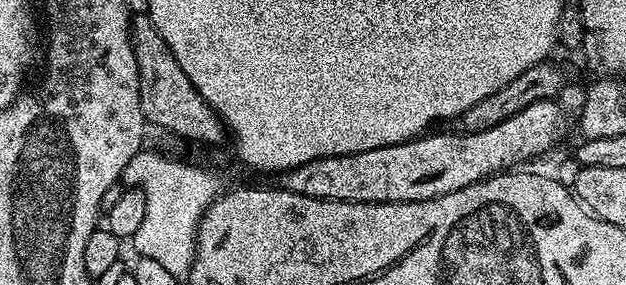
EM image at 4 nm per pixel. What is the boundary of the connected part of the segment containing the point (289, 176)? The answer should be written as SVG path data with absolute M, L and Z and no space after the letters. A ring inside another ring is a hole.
M551 98L532 102L532 106L524 106L504 122L496 122L491 128L476 130L475 132L434 132L405 140L403 144L380 146L376 150L353 152L347 156L329 156L316 158L312 162L304 162L295 168L289 168L281 173L281 187L288 189L292 194L304 194L308 198L321 200L339 200L353 204L403 204L404 202L420 202L431 200L444 194L452 194L464 186L472 186L490 176L500 172L517 169L525 160L534 160L545 152L550 152L566 136L566 112L558 105L557 99Z

